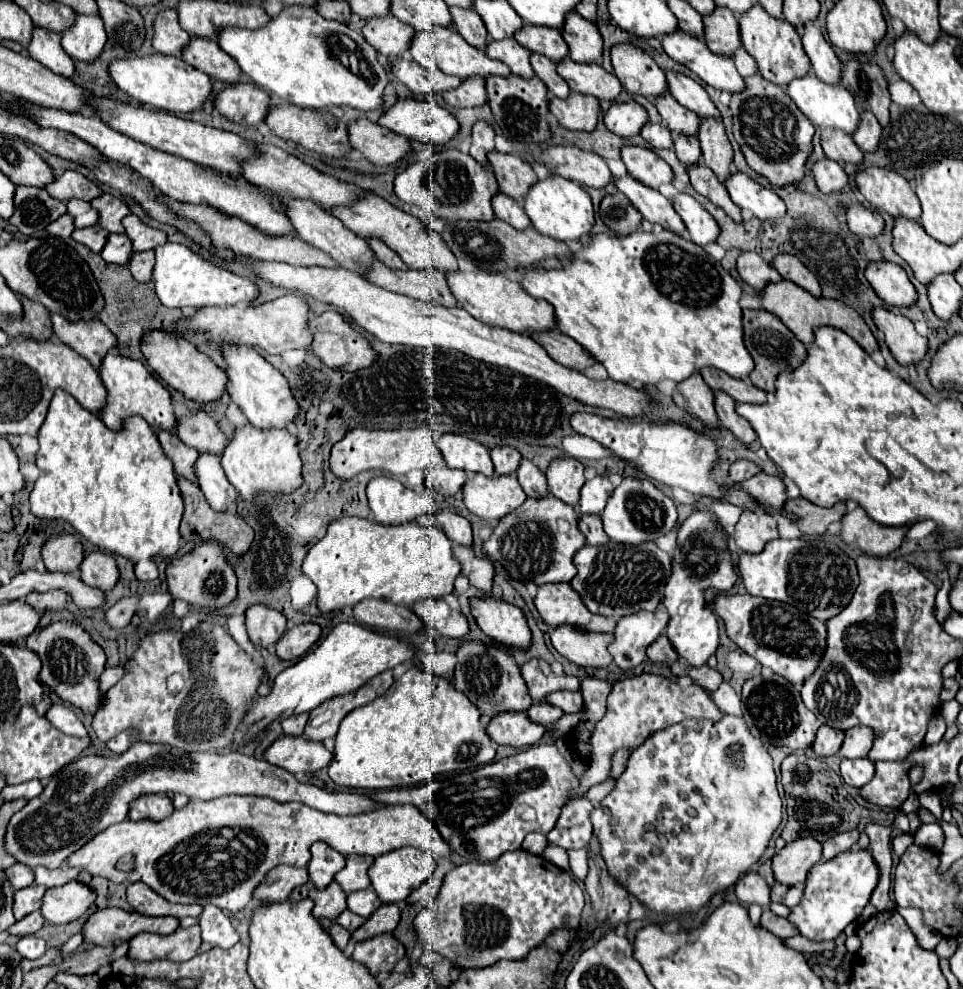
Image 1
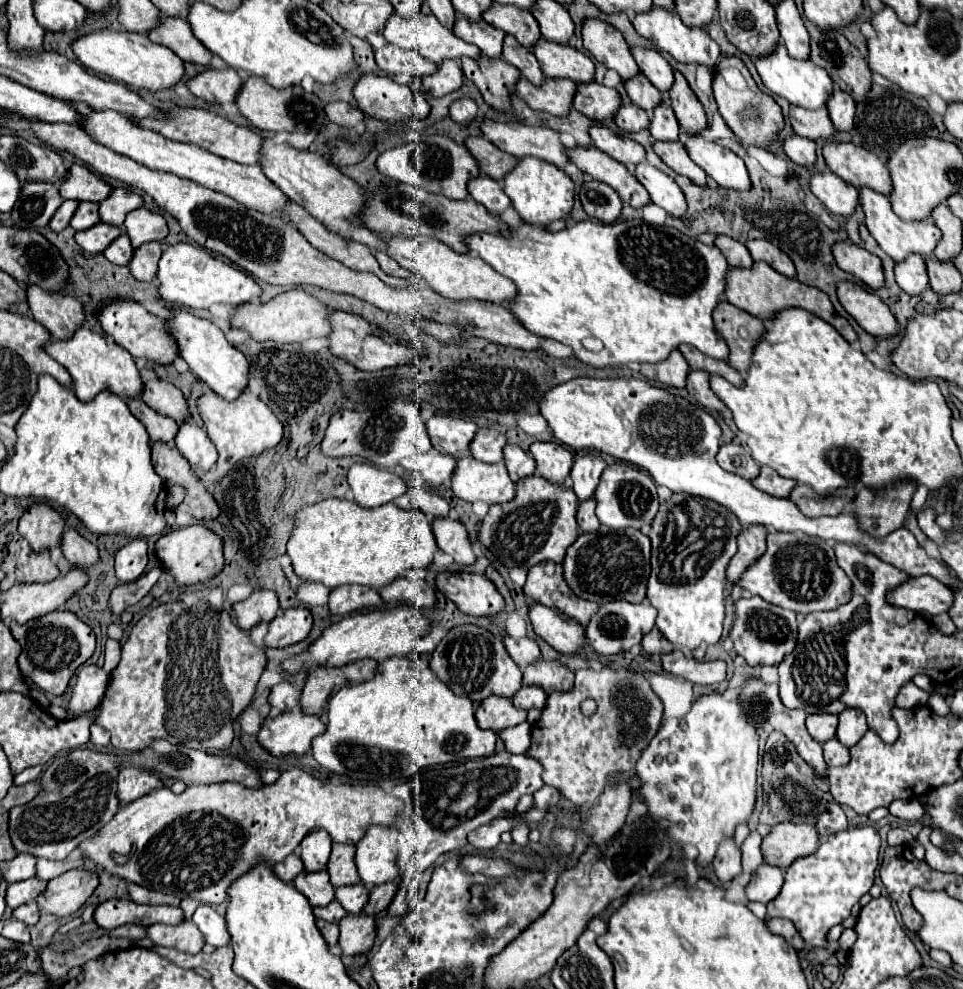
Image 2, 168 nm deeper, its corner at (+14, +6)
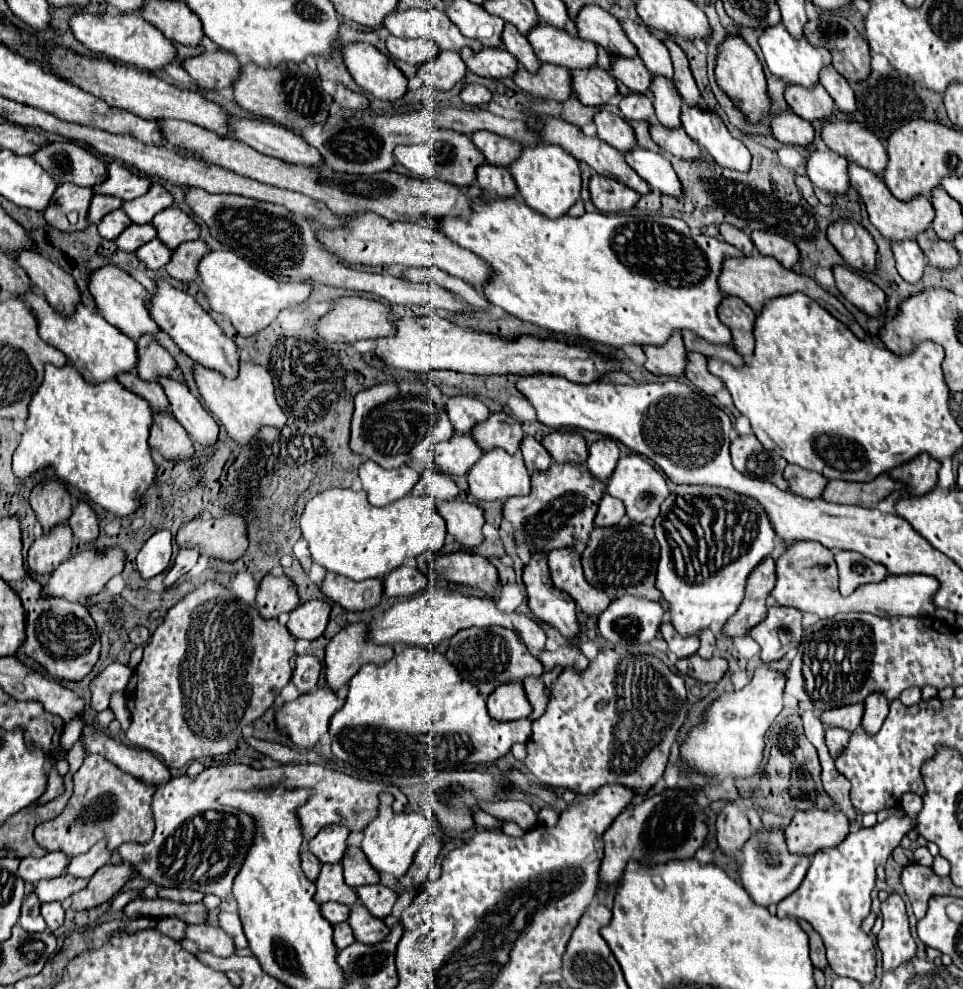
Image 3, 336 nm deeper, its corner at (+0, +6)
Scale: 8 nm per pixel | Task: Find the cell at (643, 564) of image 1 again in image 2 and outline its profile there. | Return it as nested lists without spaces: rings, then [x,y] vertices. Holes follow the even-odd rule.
[[[601,527],[593,533],[581,533],[573,545],[567,547],[563,561],[563,575],[571,591],[587,601],[603,605],[605,601],[625,599],[641,603],[645,599],[645,585],[649,577],[649,551],[651,541],[637,529],[607,529]]]

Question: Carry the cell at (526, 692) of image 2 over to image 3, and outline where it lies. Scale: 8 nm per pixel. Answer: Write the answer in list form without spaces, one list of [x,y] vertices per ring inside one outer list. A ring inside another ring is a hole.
[[[553,669],[553,671],[543,673],[539,679],[525,679],[523,681],[525,695],[527,695],[529,703],[533,705],[533,713],[529,715],[529,719],[539,719],[545,713],[547,701],[551,697],[551,685],[559,677],[559,673],[561,673],[561,669]]]

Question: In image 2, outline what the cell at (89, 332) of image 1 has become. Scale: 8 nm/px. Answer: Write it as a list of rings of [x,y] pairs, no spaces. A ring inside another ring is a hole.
[[[27,285],[27,301],[33,319],[47,327],[53,337],[67,339],[83,323],[83,305],[71,295]]]

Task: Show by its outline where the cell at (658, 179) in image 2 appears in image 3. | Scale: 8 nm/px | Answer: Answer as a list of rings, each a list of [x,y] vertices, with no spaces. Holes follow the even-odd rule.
[[[639,147],[627,153],[625,161],[639,173],[639,177],[649,183],[651,189],[657,189],[669,197],[683,197],[683,187],[679,185],[675,169],[671,169],[671,163],[659,153]]]

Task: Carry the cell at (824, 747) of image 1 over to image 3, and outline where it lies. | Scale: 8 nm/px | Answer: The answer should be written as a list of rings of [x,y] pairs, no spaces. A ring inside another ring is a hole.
[[[863,703],[845,705],[839,709],[831,709],[831,711],[821,713],[821,721],[825,727],[835,725],[835,727],[845,729],[849,733],[853,733],[861,725],[861,717],[863,717]]]

